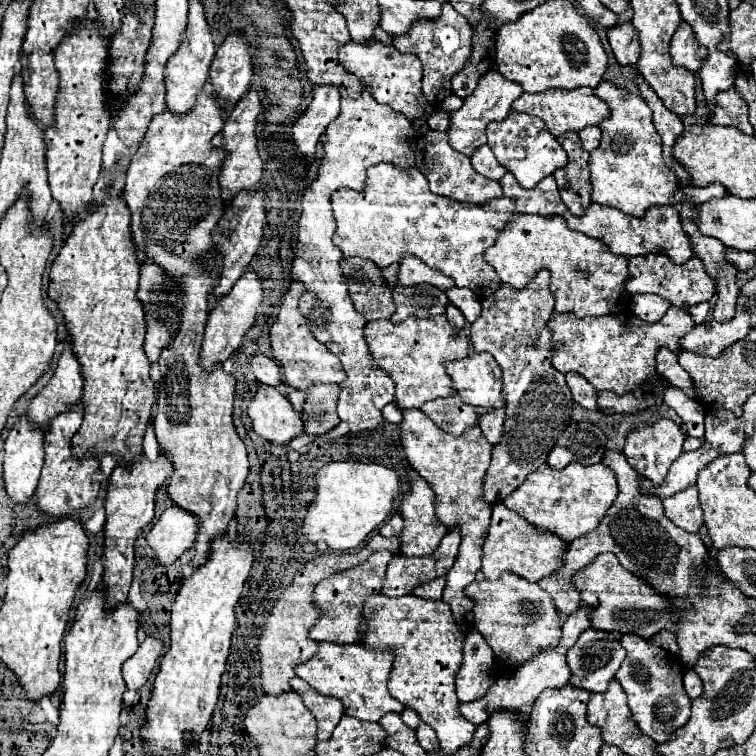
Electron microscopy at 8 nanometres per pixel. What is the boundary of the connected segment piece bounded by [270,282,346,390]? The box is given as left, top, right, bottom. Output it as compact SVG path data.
M292 282L286 296L284 296L284 300L282 300L278 318L270 328L272 356L278 362L278 366L282 368L282 372L284 372L284 382L288 386L292 386L292 388L306 390L314 382L340 384L346 378L346 372L342 370L342 364L340 364L338 356L330 354L330 350L312 336L306 318L298 310L298 300L300 300L302 294L304 294L304 286L300 282Z

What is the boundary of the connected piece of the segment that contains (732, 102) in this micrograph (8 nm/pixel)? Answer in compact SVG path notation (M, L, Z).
M734 86L726 92L716 94L716 106L714 106L714 114L712 114L710 122L720 124L720 126L736 126L744 134L752 136L752 126L748 122L746 100L742 100L736 94Z

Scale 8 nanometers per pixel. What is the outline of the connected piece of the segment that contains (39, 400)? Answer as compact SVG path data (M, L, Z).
M66 350L60 360L58 368L48 382L48 386L30 402L28 418L34 422L34 426L42 426L42 430L50 428L50 418L54 414L62 414L70 402L80 402L82 396L82 374L80 364L70 350Z

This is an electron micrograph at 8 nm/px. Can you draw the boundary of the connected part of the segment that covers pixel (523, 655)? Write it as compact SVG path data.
M506 572L496 582L490 580L472 582L466 588L466 594L476 602L472 610L474 628L486 638L498 664L518 666L522 662L528 662L542 650L556 646L558 638L562 636L554 600L546 592L542 592L538 584L526 582L516 574Z

